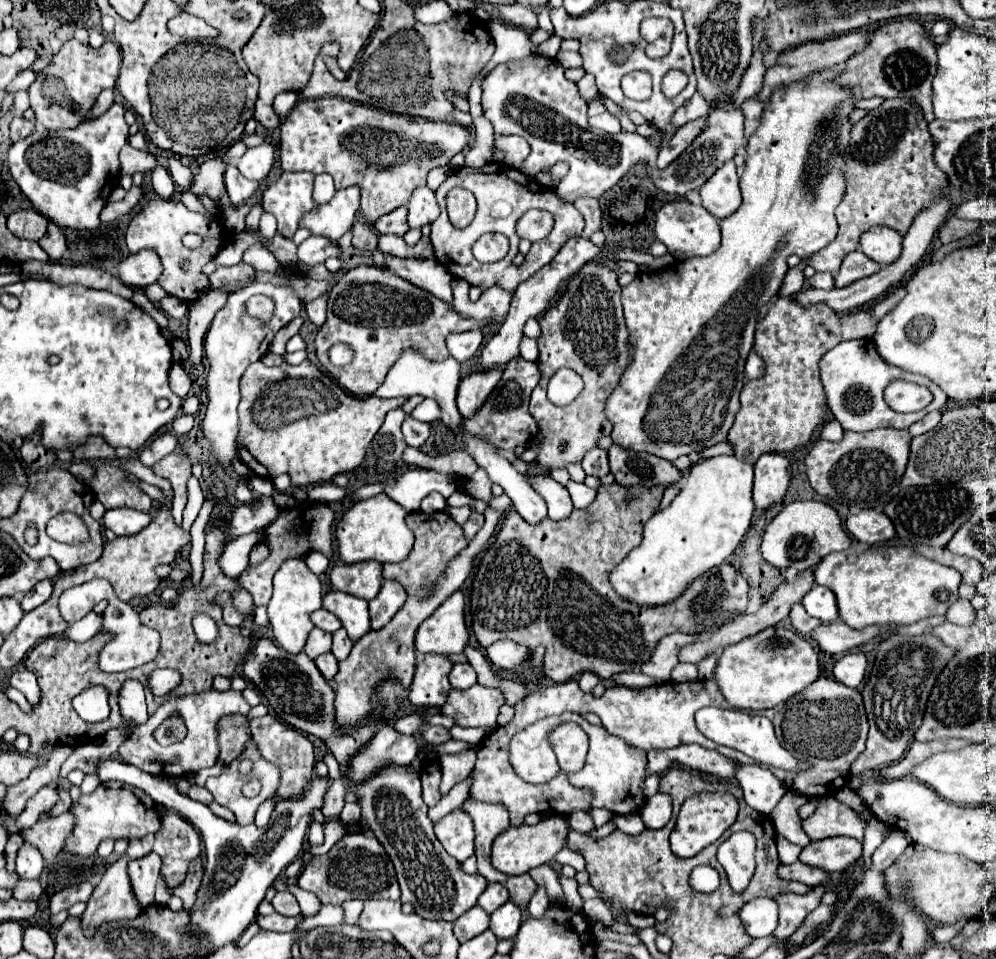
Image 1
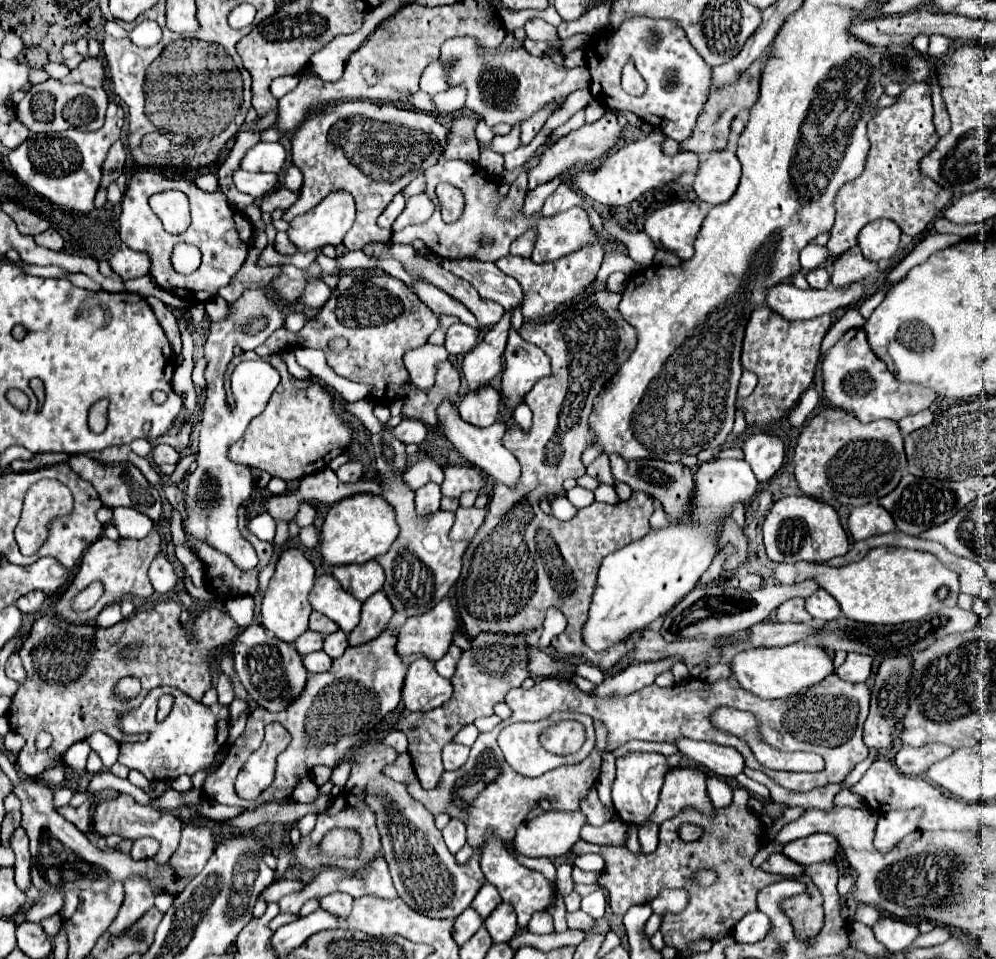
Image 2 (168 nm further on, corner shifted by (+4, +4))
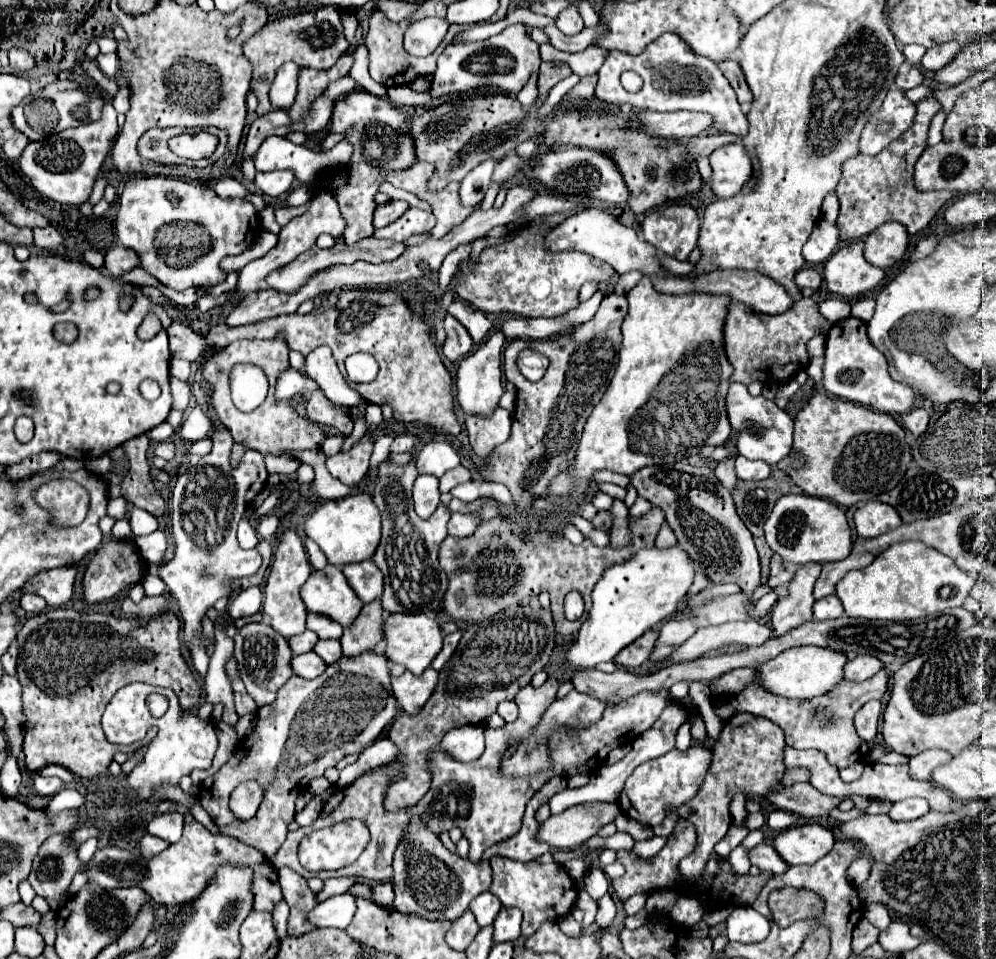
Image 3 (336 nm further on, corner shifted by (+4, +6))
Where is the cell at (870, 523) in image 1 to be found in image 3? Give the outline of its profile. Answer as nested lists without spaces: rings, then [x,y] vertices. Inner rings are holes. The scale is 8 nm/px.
[[[872,500],[856,510],[854,524],[860,538],[876,538],[888,530],[898,528],[902,520],[892,506]]]

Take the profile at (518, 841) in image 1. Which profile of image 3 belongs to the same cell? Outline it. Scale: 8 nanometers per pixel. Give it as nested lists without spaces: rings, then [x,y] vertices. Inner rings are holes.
[[[586,802],[586,804],[576,804],[568,810],[564,810],[558,816],[550,816],[538,830],[538,838],[548,842],[552,848],[558,850],[572,850],[592,838],[602,826],[614,822],[618,816],[618,804],[616,802]]]

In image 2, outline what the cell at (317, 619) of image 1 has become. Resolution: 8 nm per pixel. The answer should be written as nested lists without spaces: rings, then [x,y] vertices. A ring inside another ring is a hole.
[[[312,612],[310,614],[310,628],[320,634],[332,634],[334,630],[338,630],[338,624],[334,624],[330,618],[326,618],[320,612]]]

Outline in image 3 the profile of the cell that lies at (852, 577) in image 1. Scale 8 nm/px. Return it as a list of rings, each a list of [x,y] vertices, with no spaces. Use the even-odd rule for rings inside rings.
[[[906,540],[892,544],[870,566],[862,570],[850,570],[850,574],[838,582],[836,596],[844,604],[846,614],[852,618],[904,622],[942,612],[946,608],[962,606],[972,586],[974,578],[960,570],[950,556],[926,546],[924,542]],[[944,586],[952,588],[948,598],[940,596]]]

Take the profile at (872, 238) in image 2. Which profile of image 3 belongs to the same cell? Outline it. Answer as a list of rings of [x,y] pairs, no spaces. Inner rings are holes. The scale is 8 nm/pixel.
[[[886,222],[866,238],[866,260],[878,268],[894,266],[908,248],[908,232],[902,224]]]

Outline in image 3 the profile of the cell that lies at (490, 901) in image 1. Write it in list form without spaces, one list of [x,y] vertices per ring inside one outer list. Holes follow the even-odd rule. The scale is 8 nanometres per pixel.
[[[492,892],[480,894],[480,898],[476,898],[476,902],[472,902],[472,906],[470,906],[470,910],[476,916],[476,922],[480,926],[490,926],[494,922],[494,918],[498,916],[500,908],[502,908],[502,902]]]

